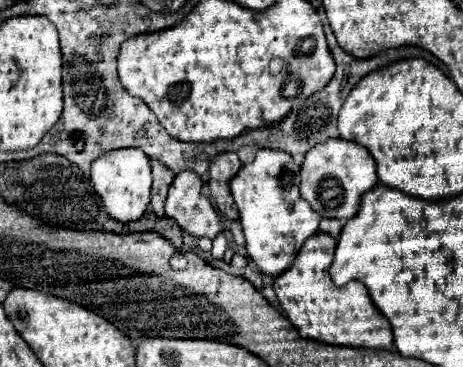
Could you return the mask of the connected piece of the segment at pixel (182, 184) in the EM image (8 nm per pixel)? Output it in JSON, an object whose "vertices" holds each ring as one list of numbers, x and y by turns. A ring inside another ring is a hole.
{"vertices":[[180,171,174,177,166,197,166,215,196,237,214,239,222,231,216,209,206,195,204,181,194,171]]}

